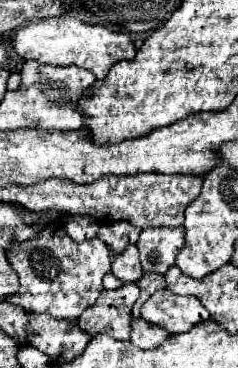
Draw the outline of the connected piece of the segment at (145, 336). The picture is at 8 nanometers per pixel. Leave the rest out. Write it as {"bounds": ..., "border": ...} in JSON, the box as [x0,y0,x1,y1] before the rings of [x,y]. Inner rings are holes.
{"bounds":[130,317,168,349],"border":[[[132,317],[130,329],[132,329],[130,331],[130,341],[136,347],[142,347],[142,349],[152,349],[154,345],[160,345],[164,339],[168,339],[168,335],[162,327],[150,325],[142,317]]]}

